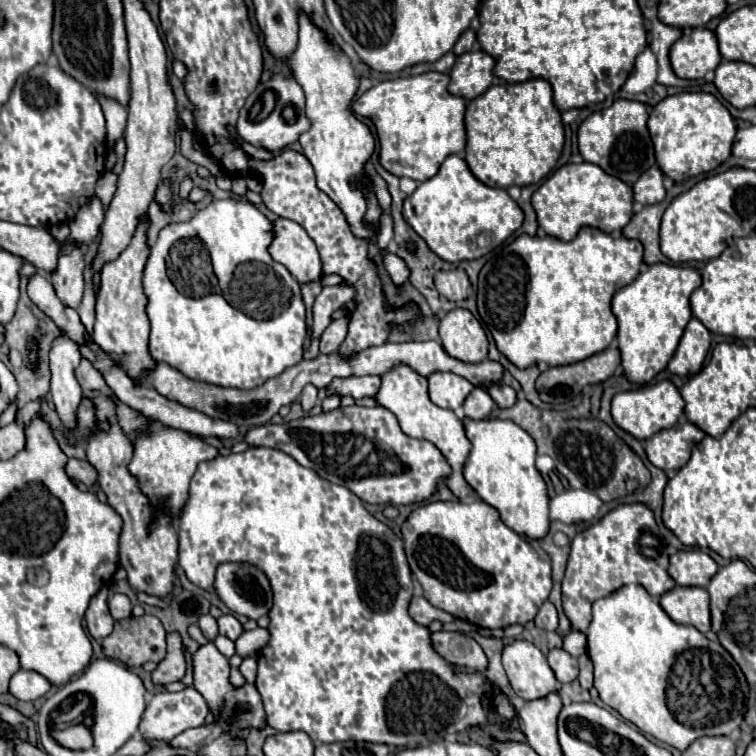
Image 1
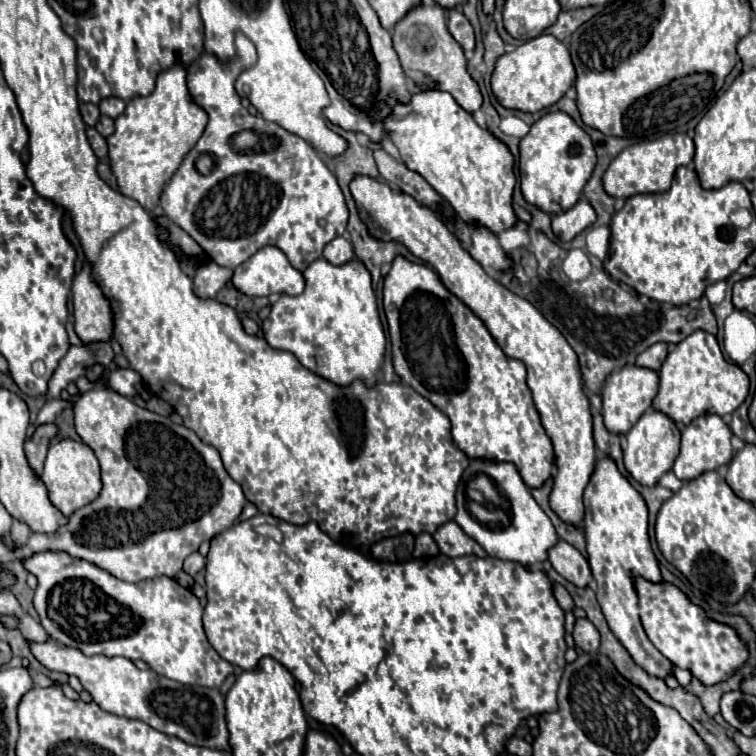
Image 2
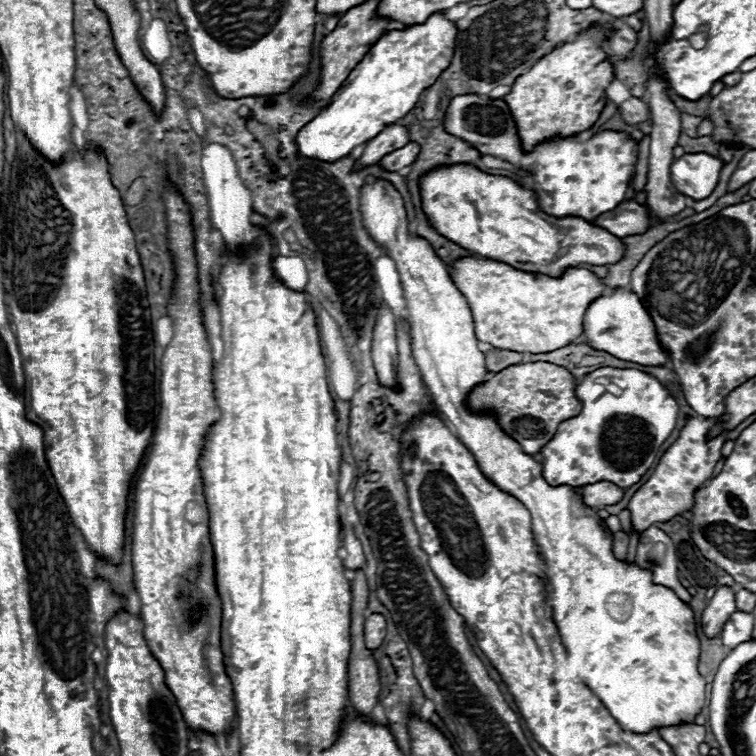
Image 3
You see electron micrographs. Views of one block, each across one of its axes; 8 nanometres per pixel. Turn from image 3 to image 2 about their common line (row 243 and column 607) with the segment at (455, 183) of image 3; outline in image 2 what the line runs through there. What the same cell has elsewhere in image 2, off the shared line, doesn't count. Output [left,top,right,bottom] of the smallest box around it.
[584,456,672,678]

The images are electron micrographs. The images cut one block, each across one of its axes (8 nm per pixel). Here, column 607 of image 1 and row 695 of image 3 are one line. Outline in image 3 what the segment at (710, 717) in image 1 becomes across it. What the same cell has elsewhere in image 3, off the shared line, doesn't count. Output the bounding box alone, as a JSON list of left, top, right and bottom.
[362,180,704,732]

